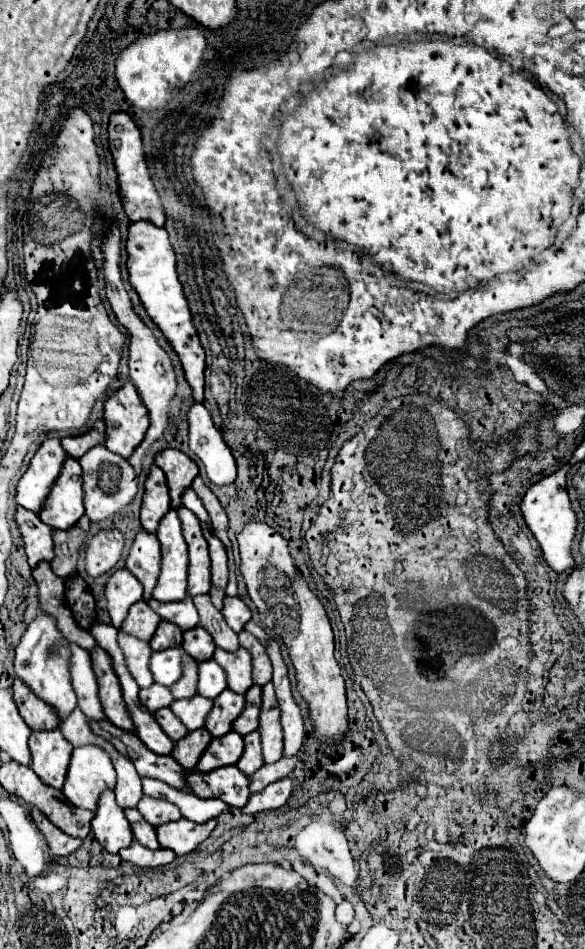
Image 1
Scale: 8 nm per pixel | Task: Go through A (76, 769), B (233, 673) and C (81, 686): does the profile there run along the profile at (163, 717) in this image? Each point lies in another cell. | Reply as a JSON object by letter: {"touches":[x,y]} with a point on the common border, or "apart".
{"A":"apart","B":"apart","C":"apart"}

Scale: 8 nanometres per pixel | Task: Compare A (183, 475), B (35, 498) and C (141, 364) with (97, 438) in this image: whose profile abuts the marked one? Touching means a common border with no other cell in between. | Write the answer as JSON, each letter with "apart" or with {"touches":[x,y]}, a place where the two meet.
{"A":"apart","B":{"touches":[63,448]},"C":"apart"}

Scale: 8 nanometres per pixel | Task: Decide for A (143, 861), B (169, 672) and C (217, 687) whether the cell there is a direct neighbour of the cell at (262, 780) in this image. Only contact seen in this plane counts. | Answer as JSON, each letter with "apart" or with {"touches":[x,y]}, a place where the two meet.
{"A":"apart","B":"apart","C":"apart"}

